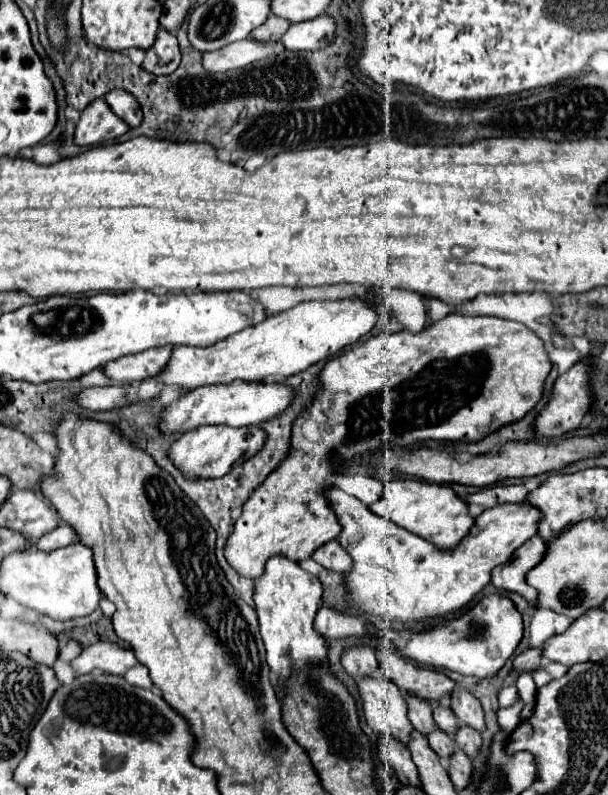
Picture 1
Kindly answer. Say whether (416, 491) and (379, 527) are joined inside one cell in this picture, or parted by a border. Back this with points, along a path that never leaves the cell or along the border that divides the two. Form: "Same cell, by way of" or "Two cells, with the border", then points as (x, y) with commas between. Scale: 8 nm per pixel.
Two cells, with the border (381, 516), (391, 520), (397, 526), (401, 526), (401, 528), (421, 536), (421, 538), (425, 538), (425, 540), (435, 544), (437, 548)

